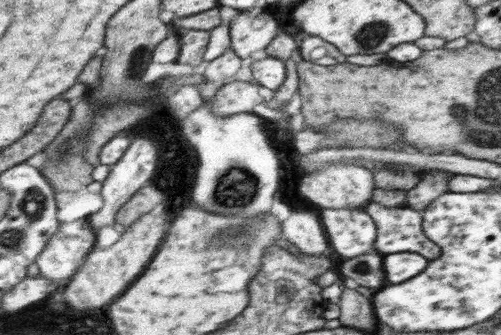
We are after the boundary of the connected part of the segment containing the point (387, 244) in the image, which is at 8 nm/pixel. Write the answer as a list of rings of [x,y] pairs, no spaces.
[[[371,203],[365,209],[377,231],[377,239],[373,247],[383,253],[399,253],[399,251],[418,253],[428,261],[437,259],[440,249],[429,241],[421,229],[421,217],[417,211],[399,209],[399,207],[385,207],[379,203]]]

